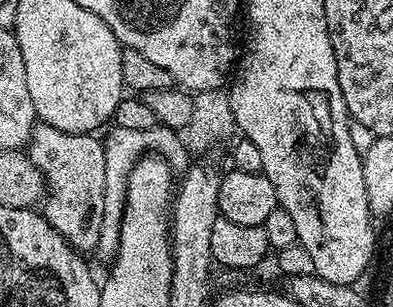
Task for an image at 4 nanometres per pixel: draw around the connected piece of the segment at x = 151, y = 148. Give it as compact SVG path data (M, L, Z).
M159 123L146 131L130 131L130 127L121 129L112 127L108 131L108 137L103 138L106 155L106 199L102 215L102 231L98 231L98 247L94 251L94 257L105 263L115 261L116 252L120 247L120 221L124 218L124 200L128 190L128 176L132 174L132 168L145 155L163 154L165 152L163 149L169 147L170 137L172 137L171 130Z

